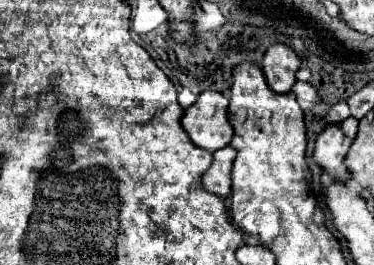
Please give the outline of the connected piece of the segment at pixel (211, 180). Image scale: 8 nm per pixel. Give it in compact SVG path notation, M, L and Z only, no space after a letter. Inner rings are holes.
M224 146L214 152L214 162L202 176L202 184L206 186L206 190L218 194L220 198L226 198L230 194L230 170L234 158L236 150L232 146Z

